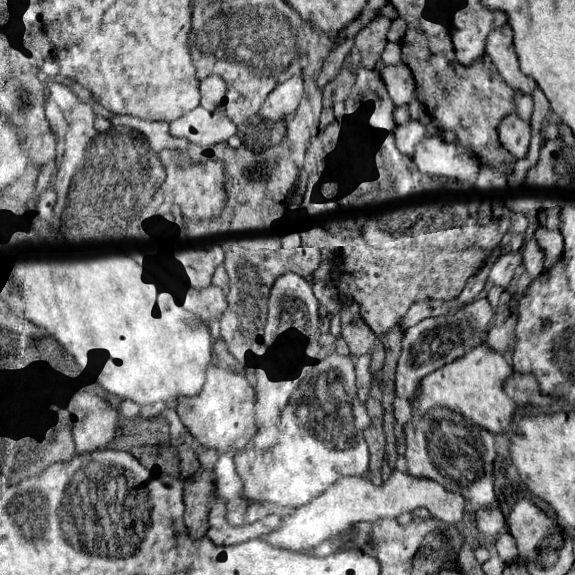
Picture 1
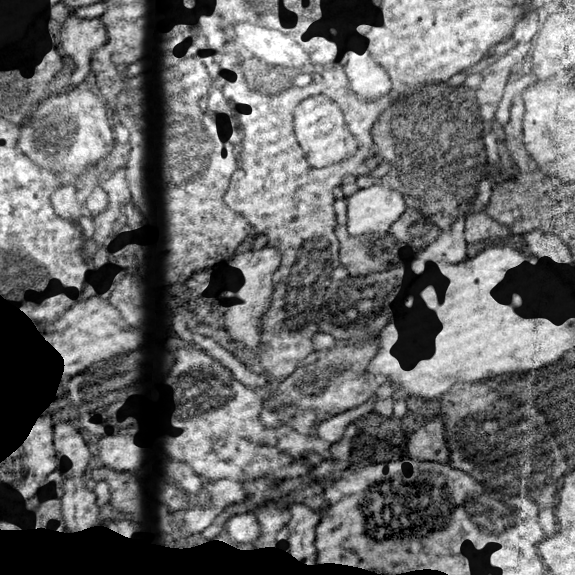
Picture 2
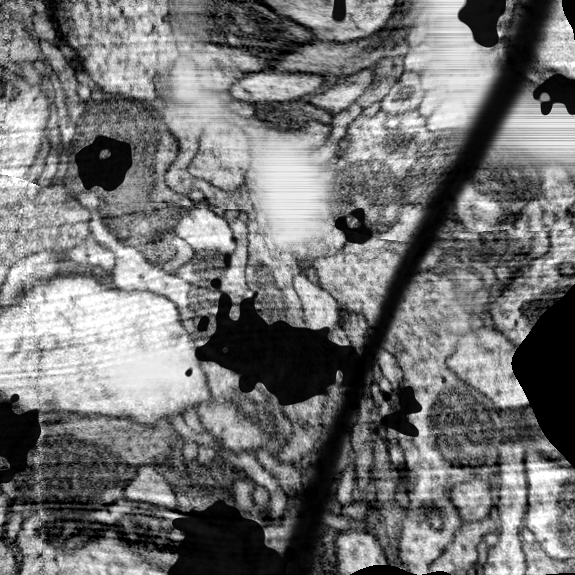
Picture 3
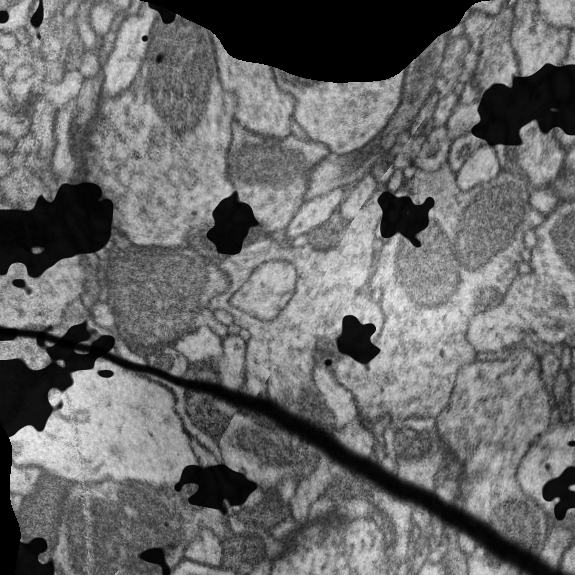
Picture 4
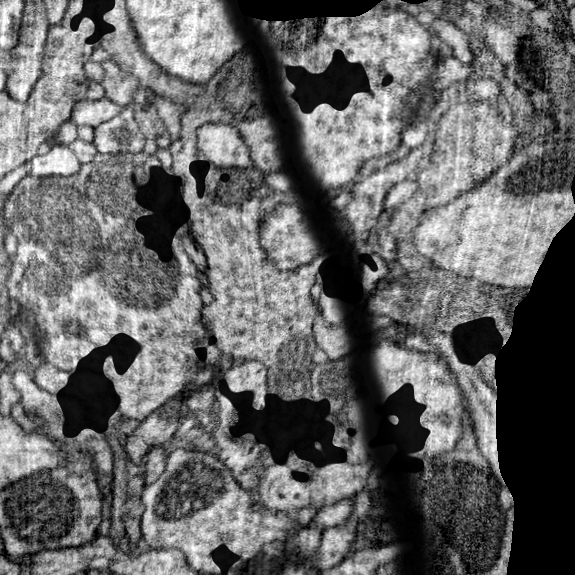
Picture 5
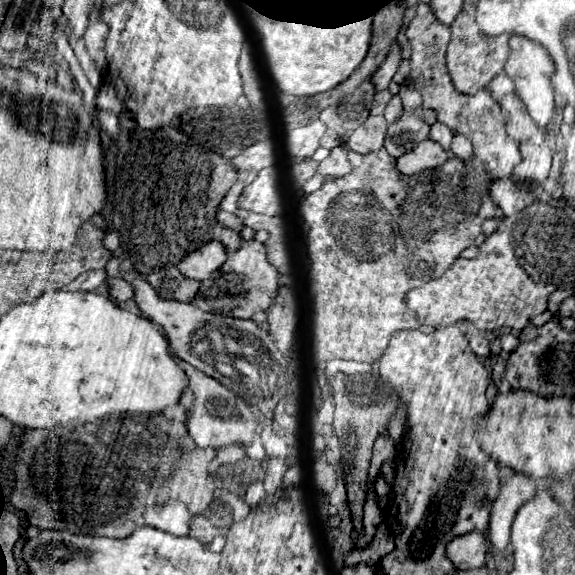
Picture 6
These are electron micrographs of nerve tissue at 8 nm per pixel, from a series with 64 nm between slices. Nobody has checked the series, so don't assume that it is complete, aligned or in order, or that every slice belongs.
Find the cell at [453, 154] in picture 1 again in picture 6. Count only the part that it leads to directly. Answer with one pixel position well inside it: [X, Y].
[428, 155]

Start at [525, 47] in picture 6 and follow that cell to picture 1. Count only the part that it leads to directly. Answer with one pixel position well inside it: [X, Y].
[500, 44]

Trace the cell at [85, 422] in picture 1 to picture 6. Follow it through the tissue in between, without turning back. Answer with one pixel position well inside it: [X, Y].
[173, 519]

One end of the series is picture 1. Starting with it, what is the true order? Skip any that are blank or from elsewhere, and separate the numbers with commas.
1, 5, 2, 3, 4, 6

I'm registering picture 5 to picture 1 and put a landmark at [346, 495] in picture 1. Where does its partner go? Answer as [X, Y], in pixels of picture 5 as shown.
[160, 561]

